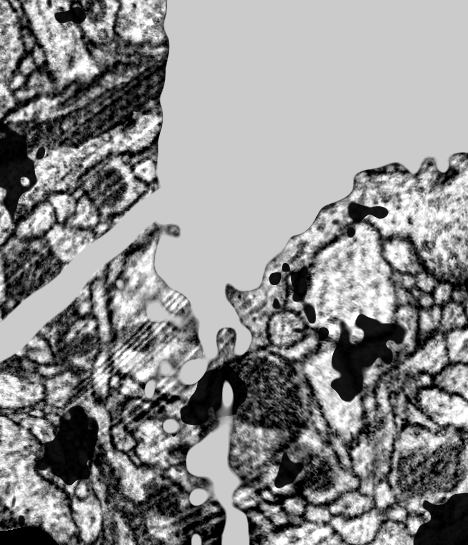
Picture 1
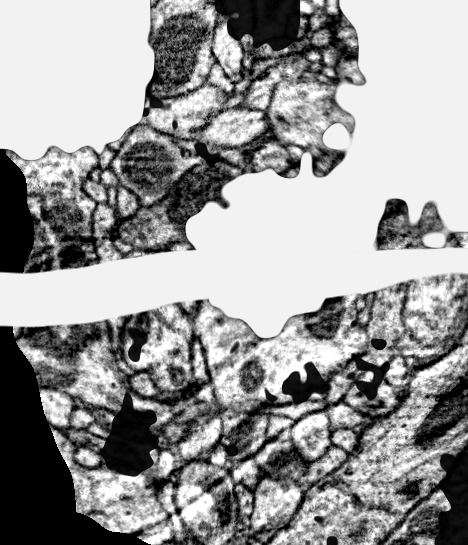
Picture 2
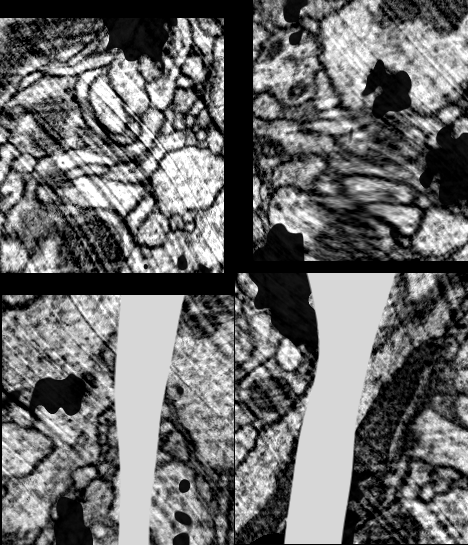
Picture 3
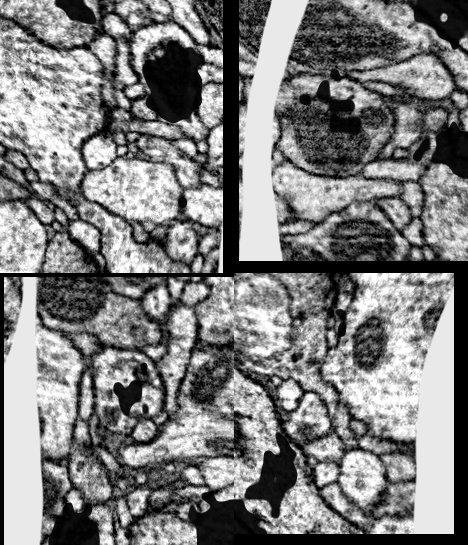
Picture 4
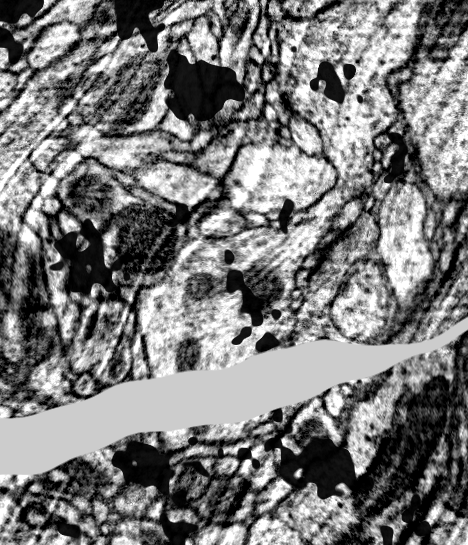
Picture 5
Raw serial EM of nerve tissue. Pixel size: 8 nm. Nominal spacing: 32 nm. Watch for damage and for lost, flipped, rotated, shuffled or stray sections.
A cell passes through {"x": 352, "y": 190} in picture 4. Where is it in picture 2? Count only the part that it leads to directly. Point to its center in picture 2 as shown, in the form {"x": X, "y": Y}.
{"x": 185, "y": 117}

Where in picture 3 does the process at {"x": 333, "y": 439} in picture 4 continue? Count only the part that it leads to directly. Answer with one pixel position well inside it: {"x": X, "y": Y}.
{"x": 239, "y": 415}

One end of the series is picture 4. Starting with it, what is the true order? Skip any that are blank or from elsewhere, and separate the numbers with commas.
4, 2, 5, 1, 3

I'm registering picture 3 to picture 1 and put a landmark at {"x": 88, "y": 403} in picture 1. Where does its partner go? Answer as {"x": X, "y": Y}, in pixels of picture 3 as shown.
{"x": 286, "y": 141}

